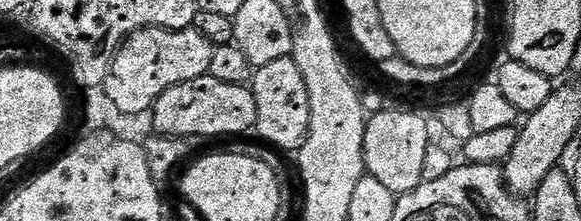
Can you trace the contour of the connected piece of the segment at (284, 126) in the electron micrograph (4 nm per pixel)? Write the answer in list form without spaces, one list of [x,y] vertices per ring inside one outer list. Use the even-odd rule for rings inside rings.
[[[287,56],[255,69],[250,91],[256,107],[254,132],[266,143],[284,152],[295,153],[299,150],[306,142],[310,130],[310,93],[306,91],[306,78],[302,78],[298,62]]]

